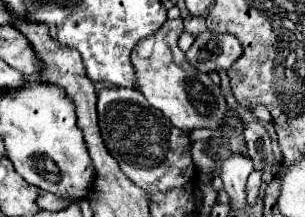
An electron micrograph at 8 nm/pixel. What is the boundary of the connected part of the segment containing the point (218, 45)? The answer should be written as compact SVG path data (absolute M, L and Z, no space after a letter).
M212 31L196 37L194 45L186 53L190 65L202 73L230 69L230 65L242 55L242 45L232 35L218 35Z

